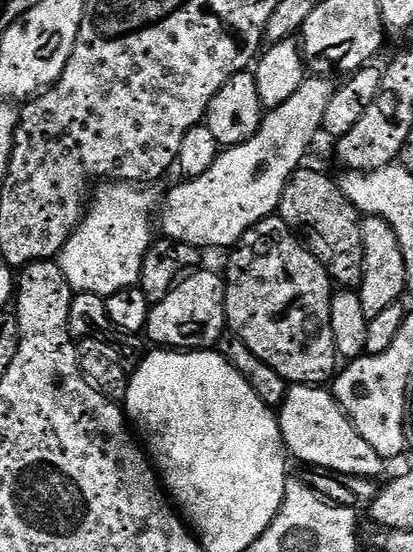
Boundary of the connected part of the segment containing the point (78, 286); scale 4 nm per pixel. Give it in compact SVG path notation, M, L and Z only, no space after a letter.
M111 181L100 185L103 186L100 189L98 186L90 198L87 211L83 215L83 222L75 228L71 239L65 243L63 252L59 254L57 260L65 279L71 284L75 293L95 293L105 299L122 289L134 289L138 286L141 263L145 263L145 255L153 243L151 225L153 229L157 197L155 201L154 195L147 193L151 191L122 181Z

